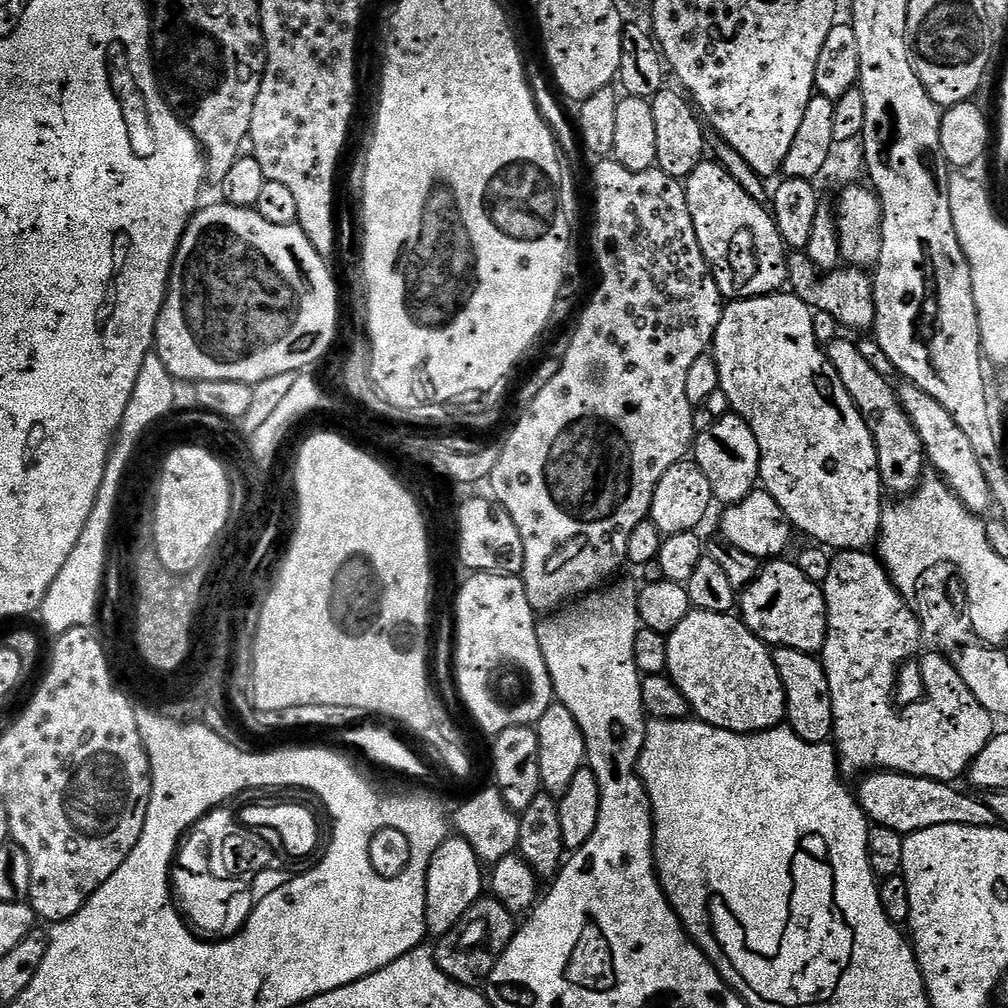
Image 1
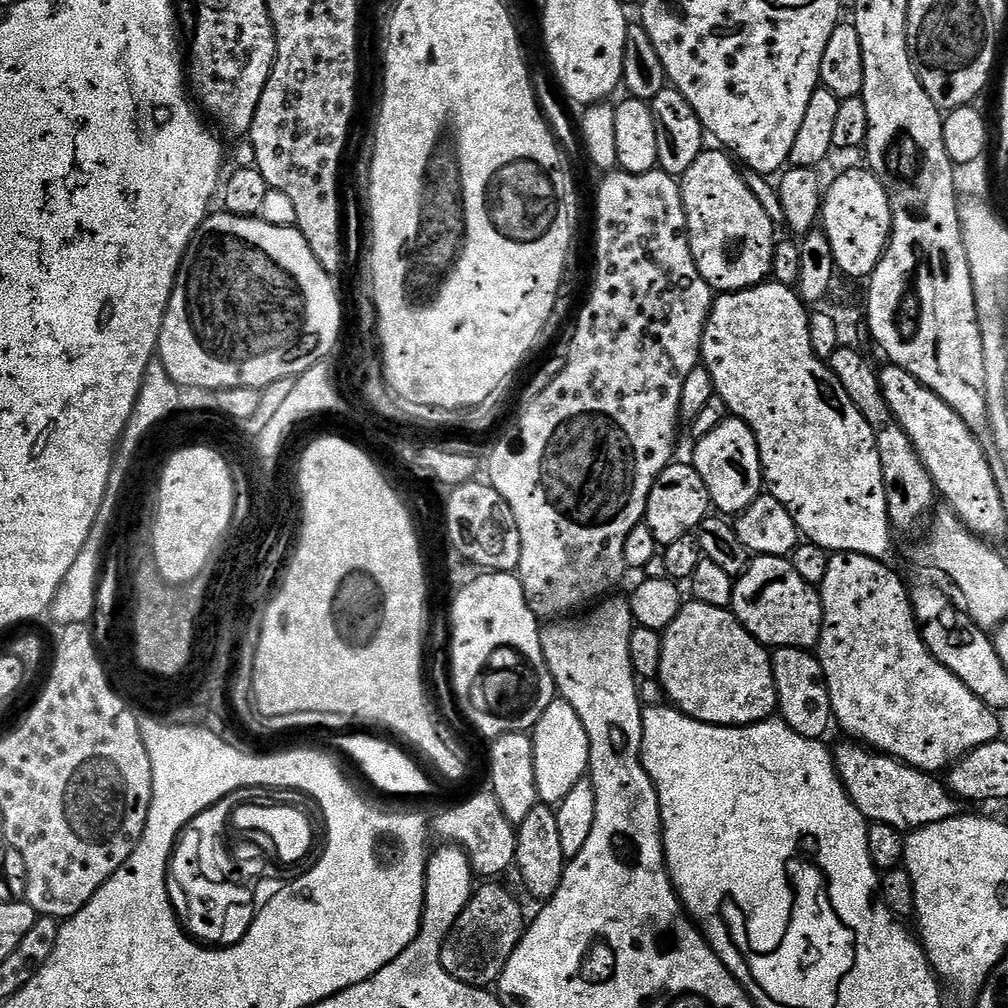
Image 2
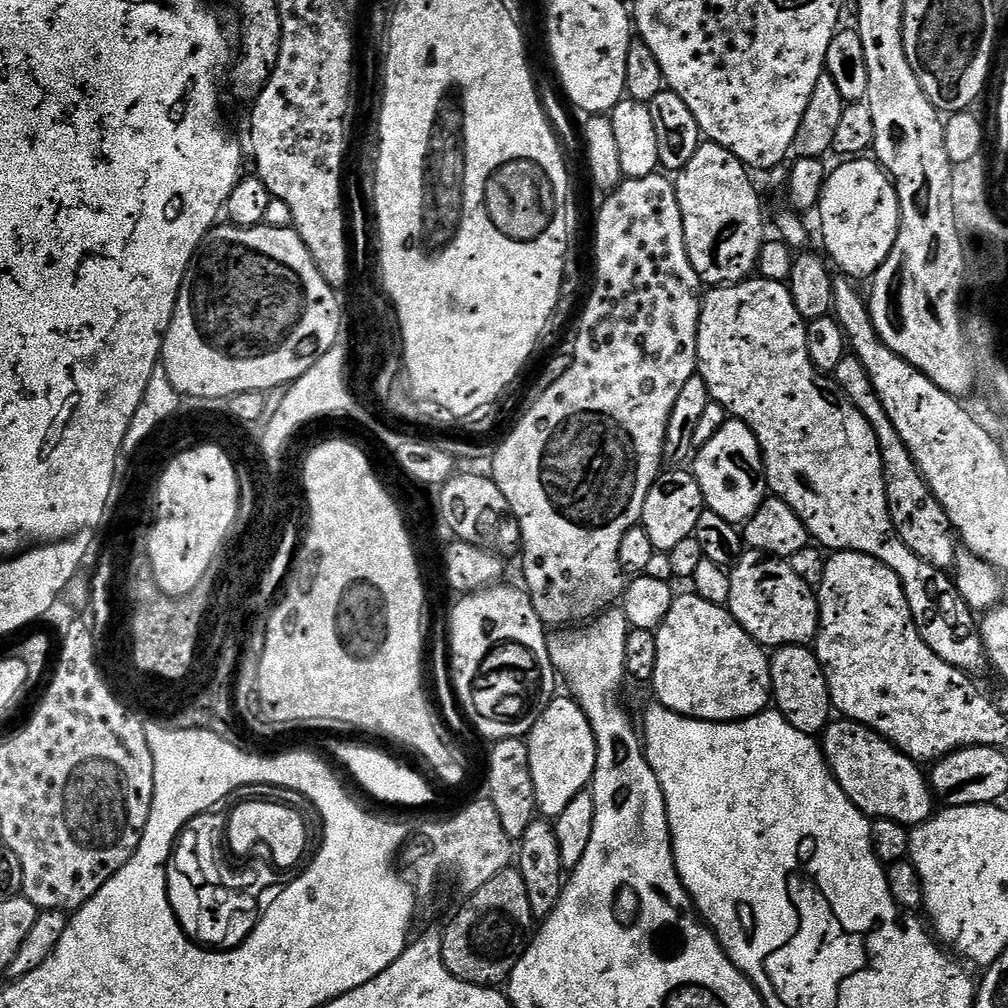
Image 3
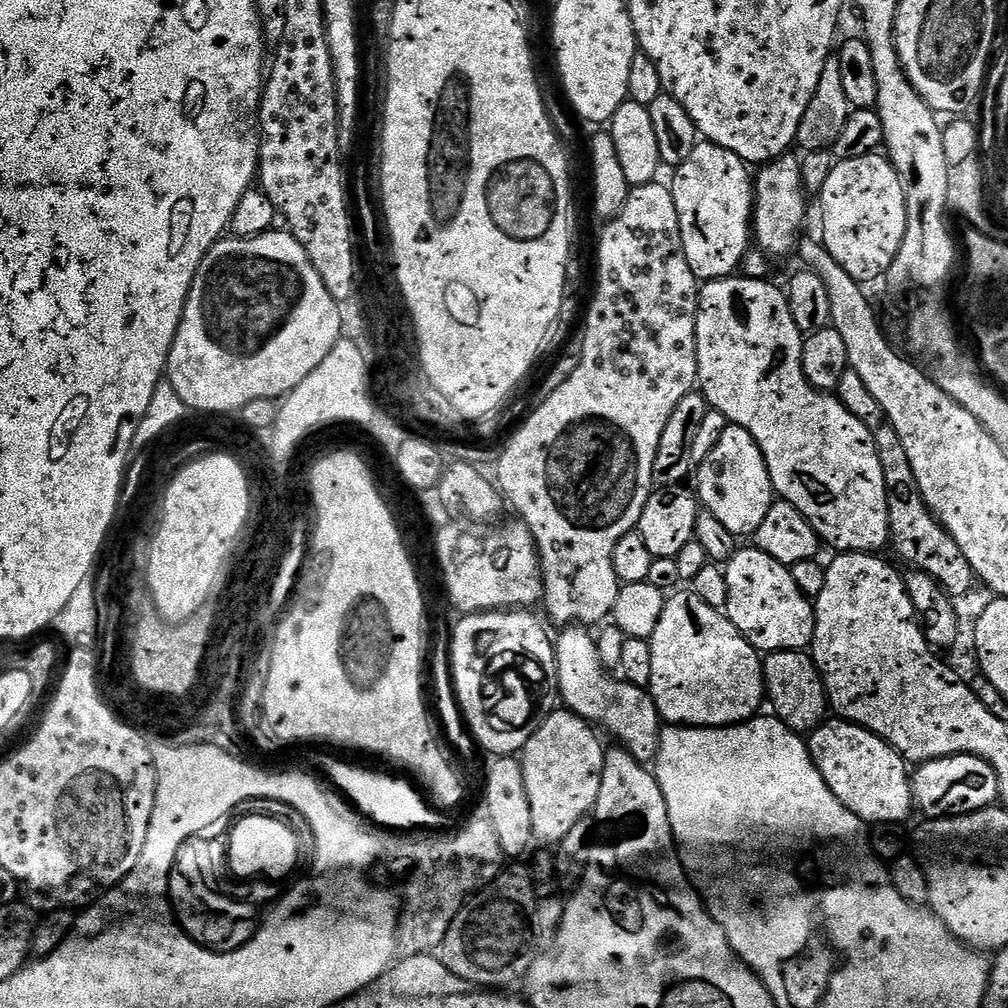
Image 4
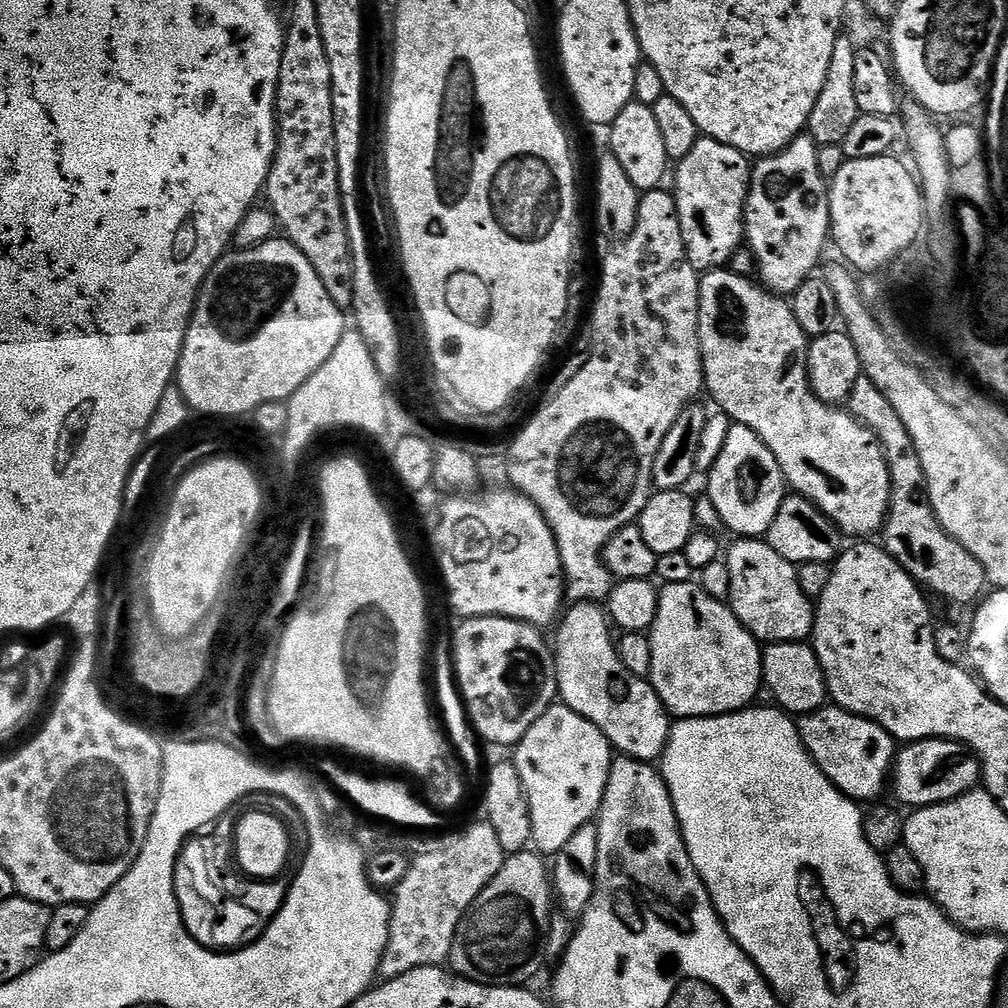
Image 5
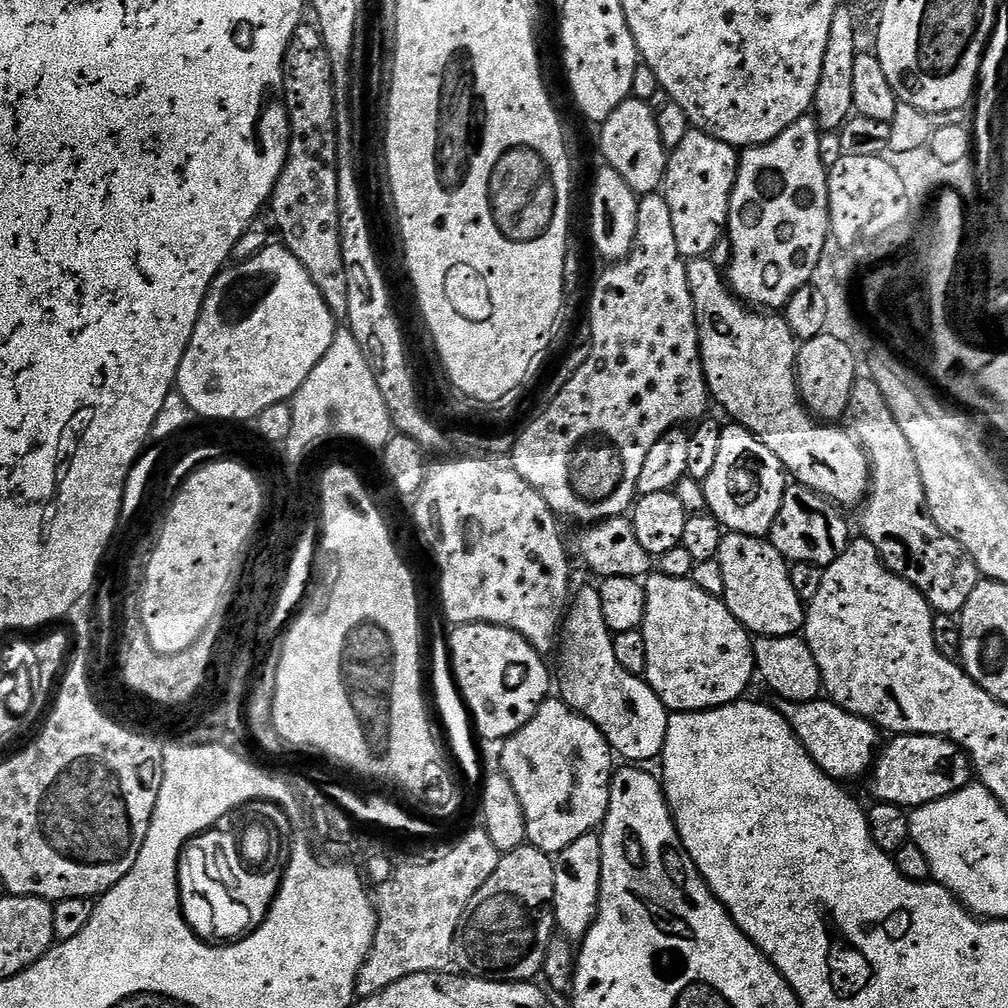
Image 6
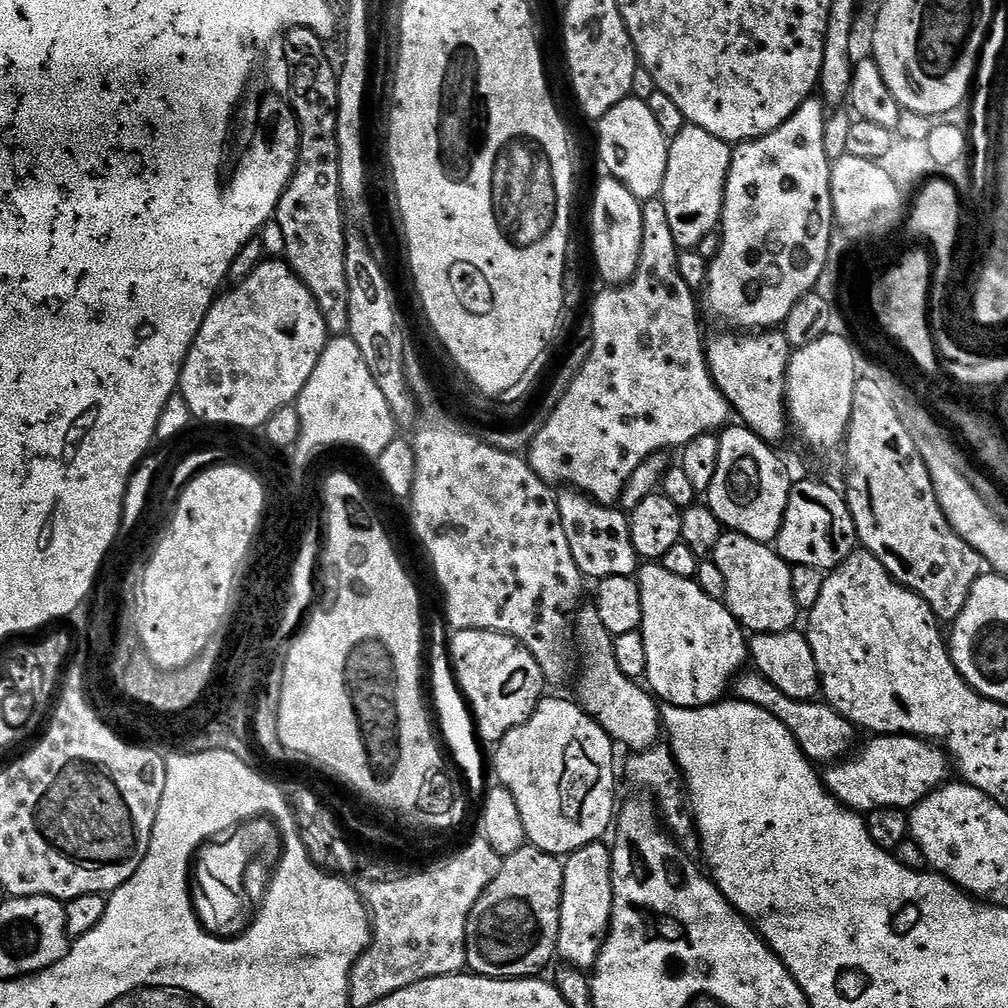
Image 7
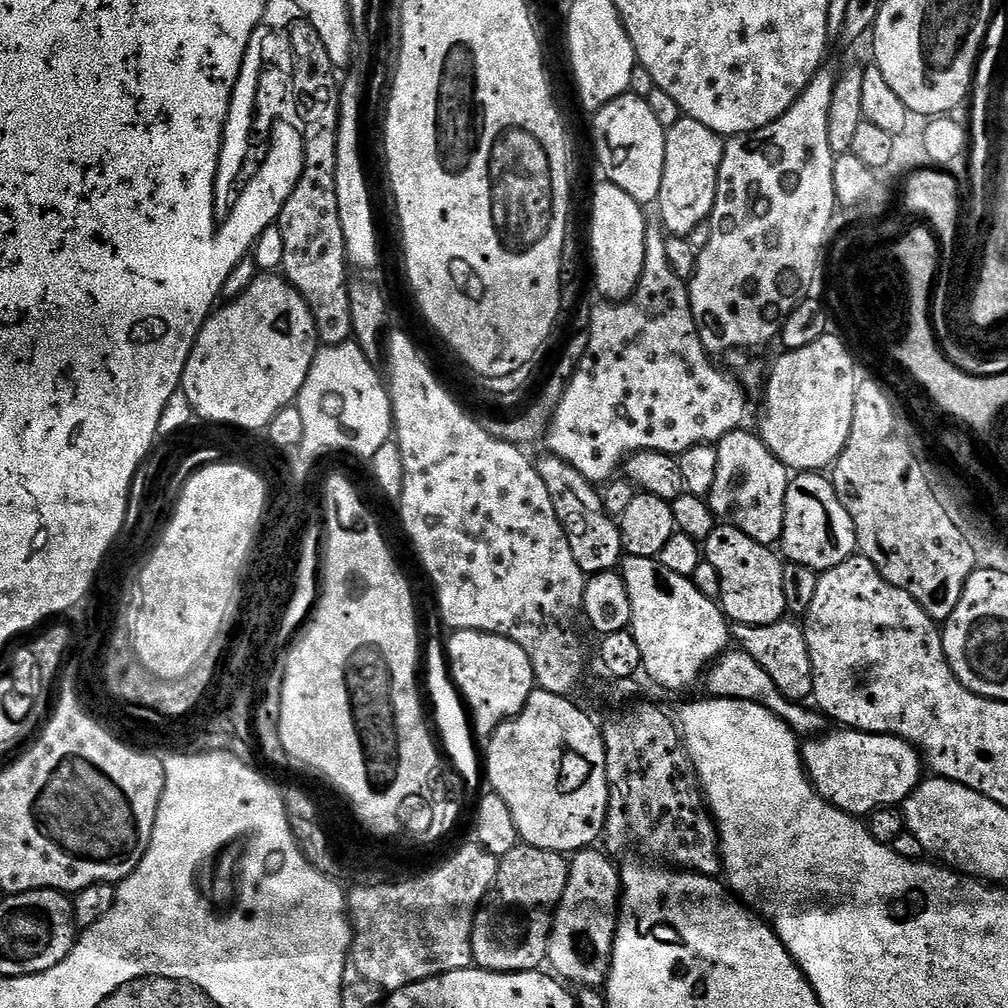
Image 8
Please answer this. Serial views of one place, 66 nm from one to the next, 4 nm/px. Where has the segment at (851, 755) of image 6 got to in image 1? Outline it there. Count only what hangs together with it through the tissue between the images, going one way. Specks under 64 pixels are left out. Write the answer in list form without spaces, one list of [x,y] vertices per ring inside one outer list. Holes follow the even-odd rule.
[[[883,770],[867,773],[860,782],[858,799],[864,815],[872,824],[881,824],[901,834],[926,830],[930,826],[965,824],[975,828],[994,828],[998,824],[997,816],[983,799],[976,797],[975,800],[964,792],[955,792],[952,784]]]

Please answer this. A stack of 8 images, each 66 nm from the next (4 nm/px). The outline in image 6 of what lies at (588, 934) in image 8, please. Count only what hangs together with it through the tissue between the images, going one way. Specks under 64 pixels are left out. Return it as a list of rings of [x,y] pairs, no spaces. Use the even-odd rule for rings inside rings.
[[[587,832],[578,842],[570,842],[566,850],[554,856],[554,902],[556,927],[573,942],[584,939],[596,921],[596,903],[600,900],[602,878],[602,842],[596,832]]]

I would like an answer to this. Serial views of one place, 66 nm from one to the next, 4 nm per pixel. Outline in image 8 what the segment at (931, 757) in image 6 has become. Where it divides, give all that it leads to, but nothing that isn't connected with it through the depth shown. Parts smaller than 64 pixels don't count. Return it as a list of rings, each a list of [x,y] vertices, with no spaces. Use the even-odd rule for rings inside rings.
[[[855,730],[829,731],[819,738],[812,738],[803,745],[802,759],[808,779],[812,781],[816,792],[823,800],[830,802],[838,810],[848,812],[857,818],[867,817],[878,808],[903,805],[908,795],[920,784],[922,756],[915,744],[897,736],[883,736],[877,732],[857,732]]]

